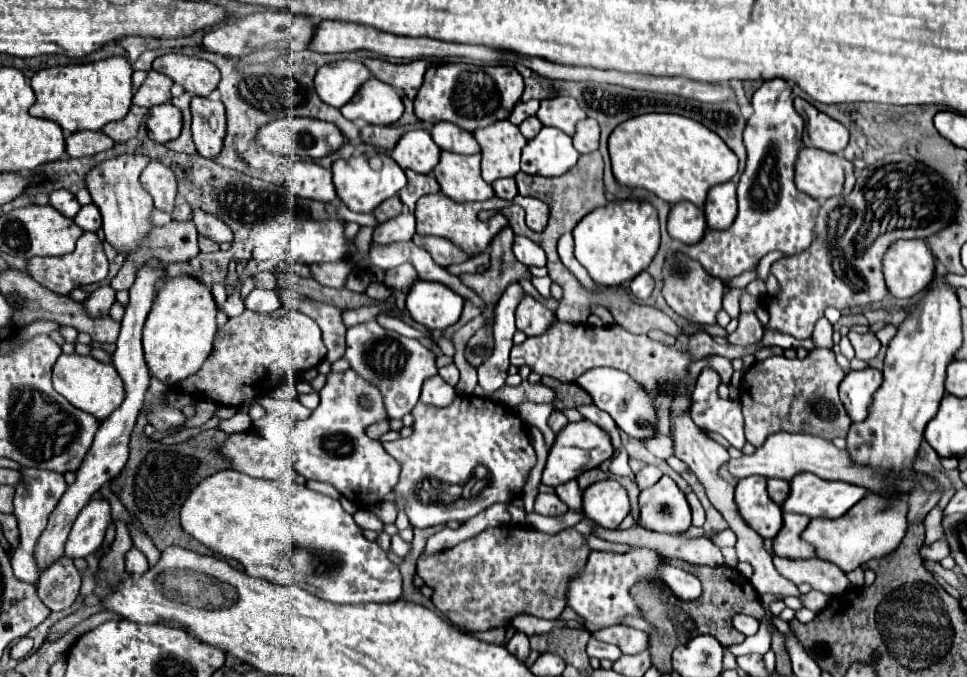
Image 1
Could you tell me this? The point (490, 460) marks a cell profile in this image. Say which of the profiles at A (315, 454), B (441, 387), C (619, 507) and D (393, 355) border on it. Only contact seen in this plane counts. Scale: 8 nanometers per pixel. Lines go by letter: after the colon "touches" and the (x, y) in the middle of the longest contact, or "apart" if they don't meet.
A: touches (399, 468)
B: touches (438, 406)
C: apart
D: touches (414, 407)

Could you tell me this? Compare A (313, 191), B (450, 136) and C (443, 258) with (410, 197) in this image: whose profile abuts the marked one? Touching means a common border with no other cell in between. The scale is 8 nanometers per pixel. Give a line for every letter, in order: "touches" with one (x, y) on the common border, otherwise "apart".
A: apart
B: apart
C: apart

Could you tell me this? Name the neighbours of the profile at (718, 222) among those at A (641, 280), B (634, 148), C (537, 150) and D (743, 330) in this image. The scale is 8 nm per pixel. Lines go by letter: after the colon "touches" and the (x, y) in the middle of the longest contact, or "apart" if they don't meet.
A: apart
B: touches (711, 188)
C: apart
D: apart

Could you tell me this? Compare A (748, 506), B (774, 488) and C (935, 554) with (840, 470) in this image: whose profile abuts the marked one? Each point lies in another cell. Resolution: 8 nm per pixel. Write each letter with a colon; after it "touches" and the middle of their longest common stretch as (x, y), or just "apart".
A: touches (753, 475)
B: touches (778, 478)
C: apart

